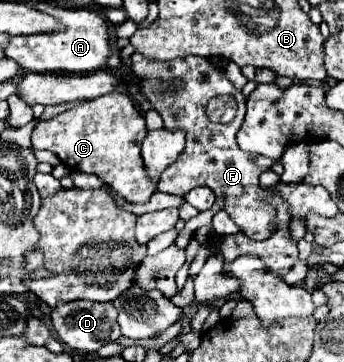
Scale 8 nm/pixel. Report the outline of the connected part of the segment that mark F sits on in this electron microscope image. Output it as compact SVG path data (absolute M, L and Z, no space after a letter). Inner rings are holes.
M134 53L132 73L140 81L142 95L148 99L152 109L162 115L164 129L168 131L182 129L186 133L186 147L178 155L178 159L162 173L158 191L184 197L194 187L200 187L200 185L210 187L216 197L224 199L222 209L230 215L230 219L240 227L240 231L246 237L250 239L268 237L268 233L272 233L272 209L260 203L266 189L258 185L258 177L262 171L271 169L274 161L261 155L246 153L238 147L236 133L240 129L240 123L244 121L246 97L228 81L226 71L220 67L214 67L204 57L184 57L176 61L148 61L140 53ZM216 95L232 95L238 101L236 121L228 125L216 125L208 121L204 109L208 99ZM259 161L264 163L262 169L258 169Z

